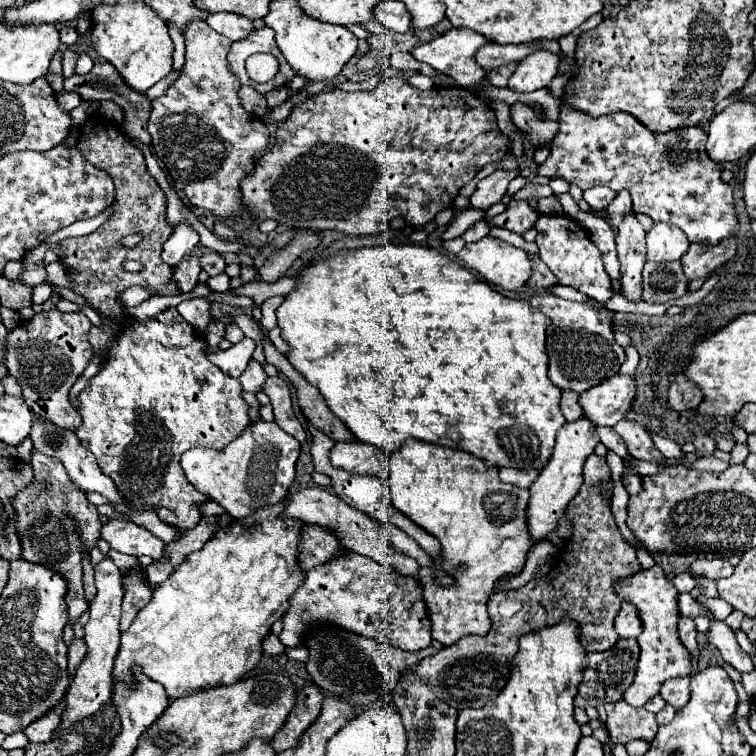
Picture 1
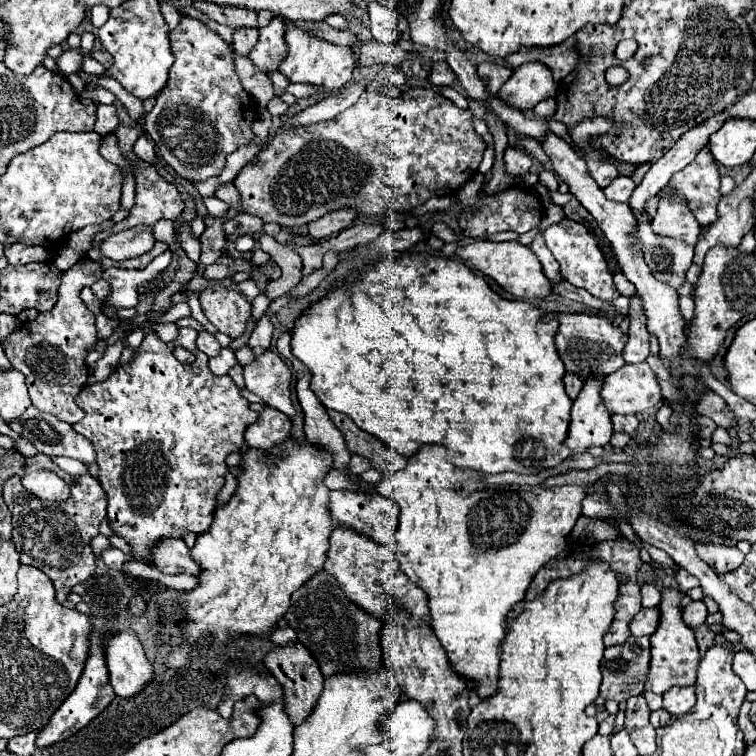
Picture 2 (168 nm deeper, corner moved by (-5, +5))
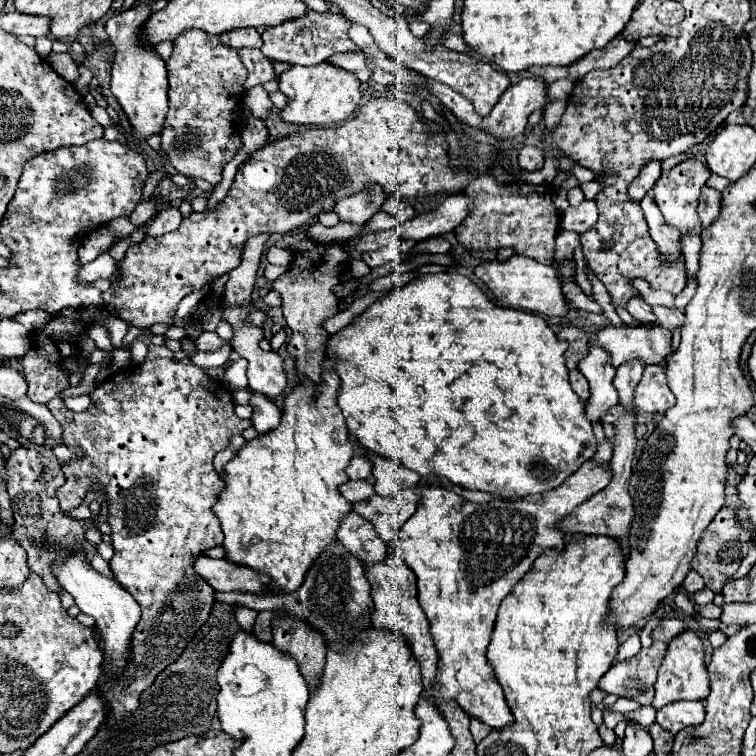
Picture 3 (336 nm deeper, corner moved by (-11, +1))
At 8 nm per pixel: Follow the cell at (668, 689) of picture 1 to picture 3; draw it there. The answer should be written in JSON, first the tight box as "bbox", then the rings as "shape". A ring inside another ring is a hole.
{"bbox":[656,700,704,734],"shape":[[[680,700],[680,702],[672,702],[666,704],[664,708],[658,710],[656,722],[670,730],[672,734],[680,732],[686,726],[694,726],[700,724],[704,720],[704,704],[698,702],[688,702],[688,700]]]}

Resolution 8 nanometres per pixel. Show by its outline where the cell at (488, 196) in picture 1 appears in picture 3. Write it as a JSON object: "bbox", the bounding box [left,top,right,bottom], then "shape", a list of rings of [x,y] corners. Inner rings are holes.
{"bbox":[518,146,544,172],"shape":[[[524,146],[518,154],[518,164],[522,170],[526,172],[534,172],[534,170],[540,170],[544,162],[544,154],[540,148],[532,148],[532,146]]]}

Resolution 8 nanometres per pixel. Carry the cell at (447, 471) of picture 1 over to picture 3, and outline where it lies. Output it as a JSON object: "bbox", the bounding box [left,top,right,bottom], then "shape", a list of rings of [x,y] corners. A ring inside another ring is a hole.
{"bbox":[390,460,612,728],"shape":[[[592,460],[584,462],[562,486],[548,490],[544,494],[530,494],[522,500],[502,500],[496,498],[486,504],[474,504],[464,500],[462,496],[446,490],[436,482],[436,476],[428,476],[416,484],[414,492],[420,496],[416,512],[410,520],[396,532],[396,538],[390,544],[390,552],[402,558],[408,568],[416,574],[418,580],[418,602],[424,608],[430,620],[430,634],[440,654],[436,686],[422,696],[440,696],[454,698],[470,718],[478,718],[492,728],[504,728],[504,724],[512,722],[512,714],[506,706],[506,698],[502,686],[486,658],[486,646],[490,642],[490,634],[494,630],[498,606],[502,598],[510,594],[514,584],[518,584],[534,566],[534,560],[542,556],[546,550],[562,552],[566,544],[566,532],[560,530],[560,522],[568,518],[574,508],[586,502],[596,492],[604,490],[612,480],[612,472],[594,464]]]}

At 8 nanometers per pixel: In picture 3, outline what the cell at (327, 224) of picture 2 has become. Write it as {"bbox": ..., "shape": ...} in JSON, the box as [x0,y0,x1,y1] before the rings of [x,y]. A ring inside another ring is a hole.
{"bbox":[334,186,386,224],"shape":[[[374,186],[374,190],[364,190],[356,196],[348,196],[340,200],[334,210],[338,212],[342,222],[350,224],[366,224],[384,204],[386,196],[380,194],[380,186]]]}

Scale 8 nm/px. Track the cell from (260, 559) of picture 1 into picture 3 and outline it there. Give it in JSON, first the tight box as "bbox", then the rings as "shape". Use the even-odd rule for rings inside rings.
{"bbox":[214,372,354,594],"shape":[[[322,372],[320,386],[300,380],[300,386],[286,398],[282,424],[274,432],[246,442],[246,446],[224,466],[226,490],[214,506],[224,532],[224,560],[266,574],[270,578],[270,592],[292,594],[298,590],[312,562],[320,556],[324,546],[330,546],[336,540],[336,530],[352,510],[352,504],[338,492],[338,486],[348,480],[344,468],[354,456],[344,416],[336,406],[338,388],[340,380],[334,372]]]}

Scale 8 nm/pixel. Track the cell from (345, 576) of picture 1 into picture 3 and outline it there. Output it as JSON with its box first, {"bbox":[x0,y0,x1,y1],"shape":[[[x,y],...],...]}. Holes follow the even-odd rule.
{"bbox":[336,512,388,566],"shape":[[[356,512],[346,514],[336,536],[342,542],[342,546],[364,566],[380,564],[388,556],[388,546],[378,538],[374,526]]]}

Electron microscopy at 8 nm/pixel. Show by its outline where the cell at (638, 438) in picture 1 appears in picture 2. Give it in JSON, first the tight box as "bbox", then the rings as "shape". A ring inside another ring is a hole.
{"bbox":[612,414,638,434],"shape":[[[612,414],[612,424],[614,424],[614,432],[628,432],[634,434],[634,430],[638,428],[638,418],[636,416],[622,416],[622,414]]]}

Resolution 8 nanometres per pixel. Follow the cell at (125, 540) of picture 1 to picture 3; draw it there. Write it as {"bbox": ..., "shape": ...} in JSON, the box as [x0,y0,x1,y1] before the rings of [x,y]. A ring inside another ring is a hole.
{"bbox":[194,554,264,594],"shape":[[[204,554],[194,558],[194,570],[214,590],[220,590],[220,592],[240,590],[240,592],[260,594],[260,590],[256,590],[256,586],[264,586],[264,576],[262,574],[256,574],[254,570],[248,570],[248,568],[240,568],[240,566],[236,566],[232,562],[226,562],[226,560],[208,558]]]}

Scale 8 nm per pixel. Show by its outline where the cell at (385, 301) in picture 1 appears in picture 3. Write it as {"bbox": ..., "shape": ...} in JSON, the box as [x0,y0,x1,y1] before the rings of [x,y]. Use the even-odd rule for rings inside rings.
{"bbox":[322,272,596,500],"shape":[[[438,272],[424,274],[396,290],[384,292],[380,300],[376,300],[362,314],[358,314],[348,326],[328,336],[328,342],[324,346],[322,370],[332,370],[340,376],[338,406],[346,418],[348,434],[358,438],[366,450],[384,458],[392,458],[404,464],[406,468],[418,472],[420,476],[438,474],[448,478],[452,484],[464,486],[468,490],[484,490],[510,500],[518,500],[522,496],[546,492],[560,486],[570,474],[574,474],[582,466],[582,462],[590,460],[596,452],[592,424],[584,418],[584,402],[576,398],[568,382],[568,368],[564,356],[566,348],[568,340],[558,340],[558,336],[550,330],[542,316],[514,308],[504,310],[492,304],[484,290],[478,288],[468,276],[458,272]]]}

